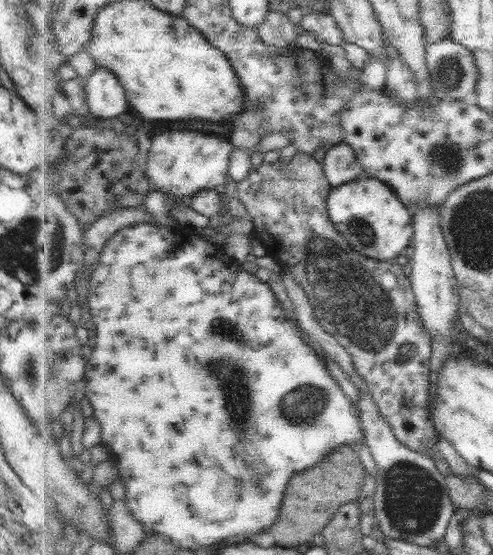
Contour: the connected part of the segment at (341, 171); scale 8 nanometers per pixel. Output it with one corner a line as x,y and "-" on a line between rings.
345,142
335,145
326,152
324,169
334,188
353,182
365,176
365,168
351,144

